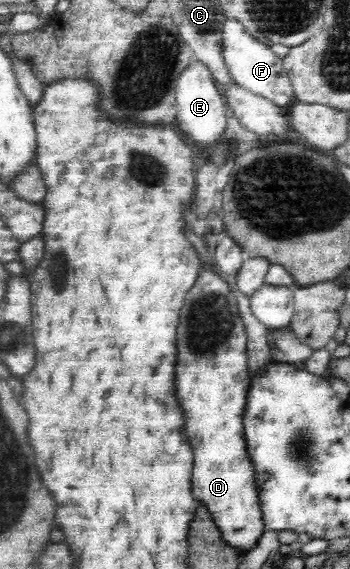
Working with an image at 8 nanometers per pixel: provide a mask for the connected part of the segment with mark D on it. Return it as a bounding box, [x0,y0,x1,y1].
[177,268,264,551]

